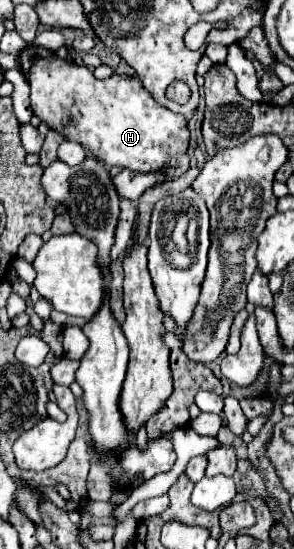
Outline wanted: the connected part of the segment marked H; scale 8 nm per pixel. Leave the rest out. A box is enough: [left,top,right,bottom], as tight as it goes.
[21,47,189,181]

